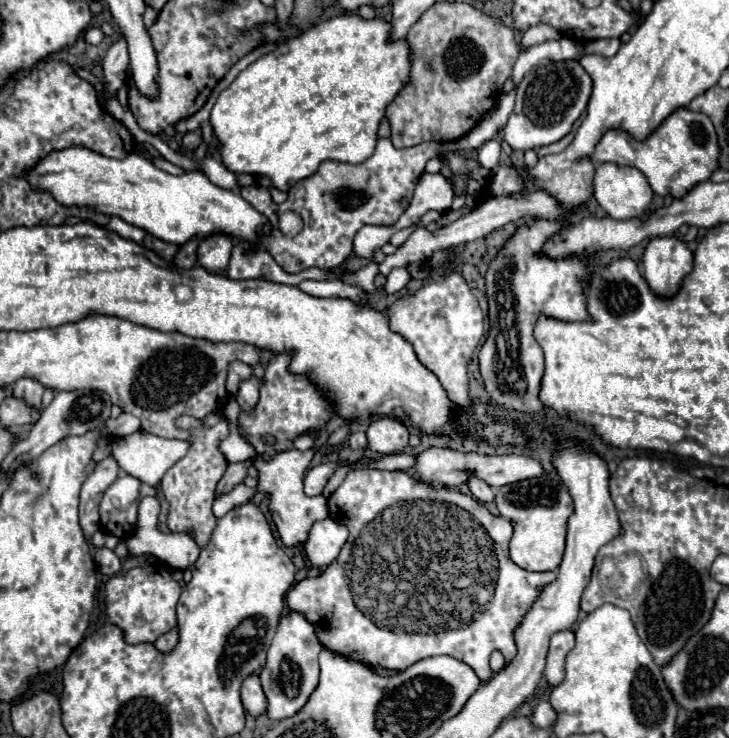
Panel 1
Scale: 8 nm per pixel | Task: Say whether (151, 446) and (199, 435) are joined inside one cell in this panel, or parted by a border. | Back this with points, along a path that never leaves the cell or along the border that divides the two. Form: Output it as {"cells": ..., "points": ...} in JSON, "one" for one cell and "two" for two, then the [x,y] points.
{"cells":"two","points":[[160,484],[166,471],[186,455],[189,443],[185,440]]}

